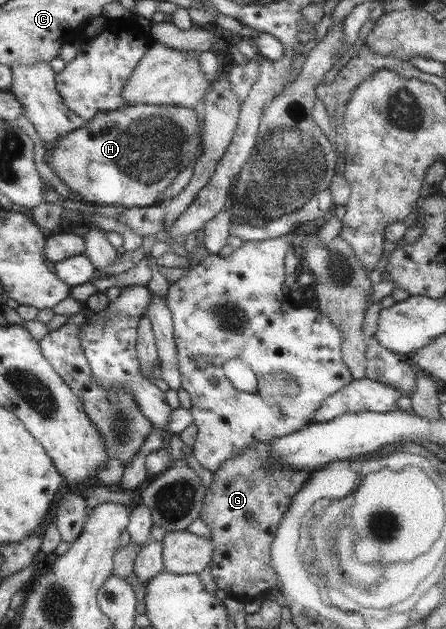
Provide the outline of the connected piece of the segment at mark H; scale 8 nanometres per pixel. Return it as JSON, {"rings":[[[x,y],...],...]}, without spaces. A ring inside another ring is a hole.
{"rings":[[[125,105],[59,137],[54,148],[46,149],[45,160],[83,202],[126,209],[155,206],[177,176],[198,159],[200,122],[197,109],[187,106]]]}

